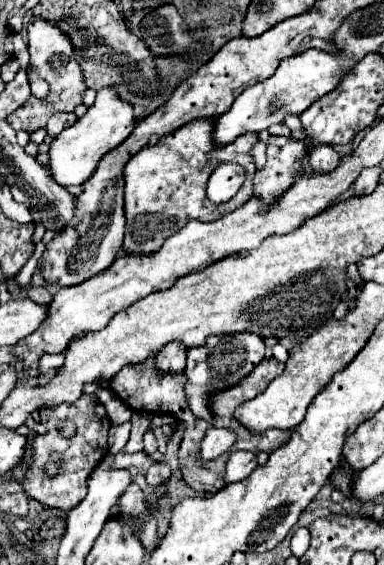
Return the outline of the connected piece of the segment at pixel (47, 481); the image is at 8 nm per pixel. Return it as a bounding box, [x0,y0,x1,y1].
[24,394,110,511]

